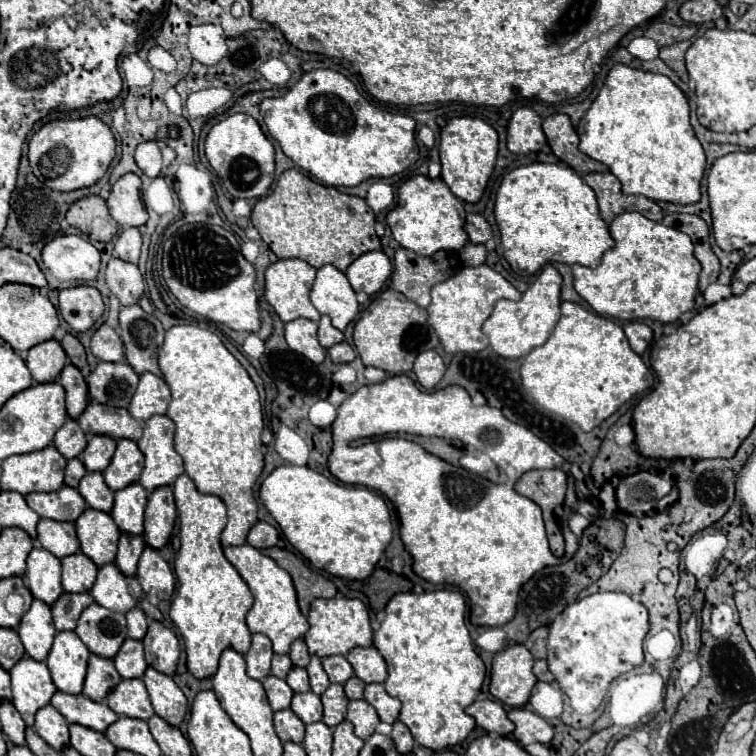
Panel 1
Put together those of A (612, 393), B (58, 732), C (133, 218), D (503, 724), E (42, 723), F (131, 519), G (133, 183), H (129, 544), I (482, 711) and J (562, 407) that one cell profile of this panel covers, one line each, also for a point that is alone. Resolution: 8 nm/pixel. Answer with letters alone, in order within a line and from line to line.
A J
B E
C G
D I
F
H

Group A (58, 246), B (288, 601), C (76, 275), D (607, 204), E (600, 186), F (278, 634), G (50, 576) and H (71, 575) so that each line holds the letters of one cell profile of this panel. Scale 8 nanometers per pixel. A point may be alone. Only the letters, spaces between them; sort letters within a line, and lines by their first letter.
A C
B F
D E
G
H

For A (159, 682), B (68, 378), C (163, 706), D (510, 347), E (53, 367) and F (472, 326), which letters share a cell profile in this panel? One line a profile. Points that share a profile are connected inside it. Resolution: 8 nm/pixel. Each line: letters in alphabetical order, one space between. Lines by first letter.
A C
B
D
E
F

